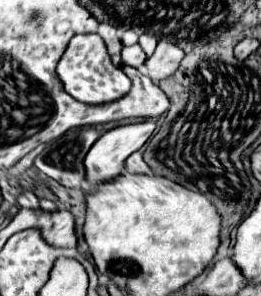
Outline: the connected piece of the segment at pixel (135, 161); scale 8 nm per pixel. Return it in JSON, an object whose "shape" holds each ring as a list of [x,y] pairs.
{"shape":[[[134,152],[128,156],[126,172],[130,172],[130,174],[152,174],[150,166],[146,166],[146,162],[142,158],[142,152]]]}

